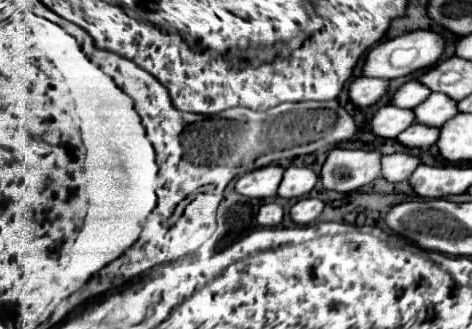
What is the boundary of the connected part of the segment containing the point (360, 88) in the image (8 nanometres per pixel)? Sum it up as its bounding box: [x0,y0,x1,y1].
[348,77,388,107]

